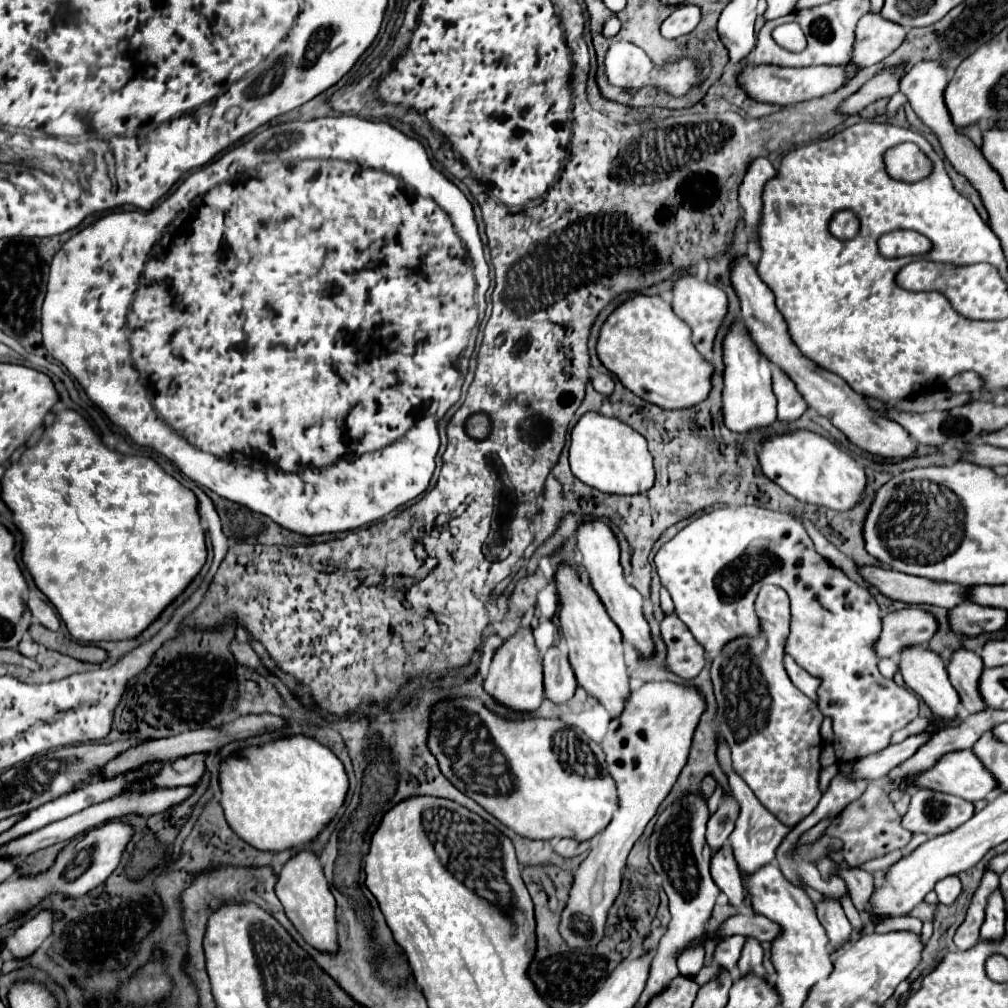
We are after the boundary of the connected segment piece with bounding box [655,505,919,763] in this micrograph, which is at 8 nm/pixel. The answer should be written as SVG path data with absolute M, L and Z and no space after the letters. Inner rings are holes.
M755 505L703 513L657 551L655 567L661 585L675 601L677 617L691 629L699 645L703 645L706 661L713 661L727 641L741 635L757 635L759 621L753 613L753 601L761 585L773 583L787 591L791 599L791 633L787 637L785 653L789 653L805 671L823 679L817 689L817 705L819 711L833 721L833 747L839 763L857 761L885 749L893 731L903 729L917 717L917 697L895 685L895 681L885 679L877 669L879 659L875 655L875 641L881 633L881 609L875 595L869 587L857 585L839 567L831 565L829 559L819 555L805 527L793 515Z

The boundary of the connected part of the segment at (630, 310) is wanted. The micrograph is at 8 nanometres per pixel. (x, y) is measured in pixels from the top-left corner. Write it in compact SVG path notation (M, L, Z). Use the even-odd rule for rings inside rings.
M637 293L629 299L625 299L603 323L603 327L599 331L599 339L597 339L597 355L599 355L599 361L613 375L617 375L617 379L623 383L623 387L633 391L643 401L655 403L663 409L693 407L693 405L701 403L711 389L709 379L711 379L713 367L699 355L699 351L691 343L689 325L673 313L671 303L667 303L665 299L661 299L657 295L649 297L649 295Z

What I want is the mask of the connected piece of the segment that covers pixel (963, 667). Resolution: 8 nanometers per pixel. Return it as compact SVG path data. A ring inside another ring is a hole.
M955 649L947 663L947 673L951 679L951 685L959 693L961 705L969 713L977 713L985 709L985 703L981 699L981 693L977 689L977 681L983 671L983 661L977 653L967 649Z

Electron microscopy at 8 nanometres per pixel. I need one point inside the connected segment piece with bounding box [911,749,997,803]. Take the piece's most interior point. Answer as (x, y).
(960, 773)

